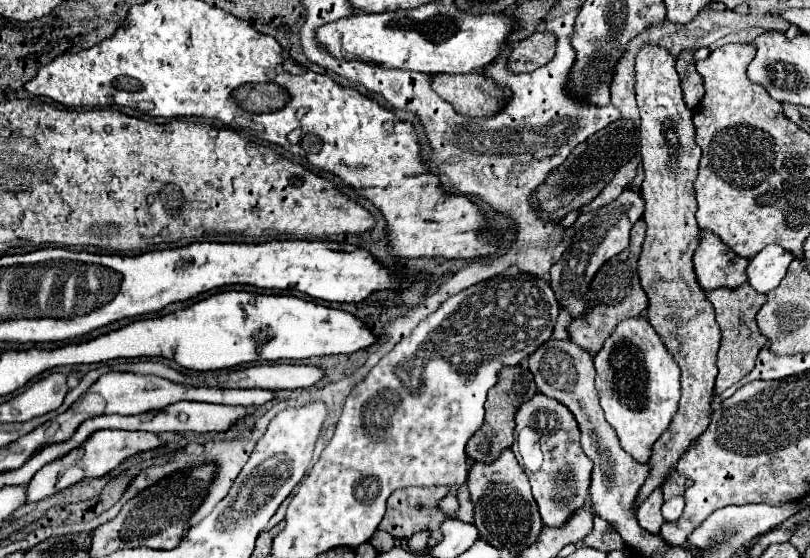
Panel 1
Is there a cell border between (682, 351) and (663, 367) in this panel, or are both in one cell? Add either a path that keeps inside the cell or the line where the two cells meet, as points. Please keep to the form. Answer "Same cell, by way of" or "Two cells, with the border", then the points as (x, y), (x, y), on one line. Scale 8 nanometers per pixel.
Two cells, with the border (678, 404), (681, 400), (681, 368), (674, 361), (673, 355), (667, 350), (665, 343), (661, 340), (661, 336), (659, 336), (659, 333), (652, 325)

